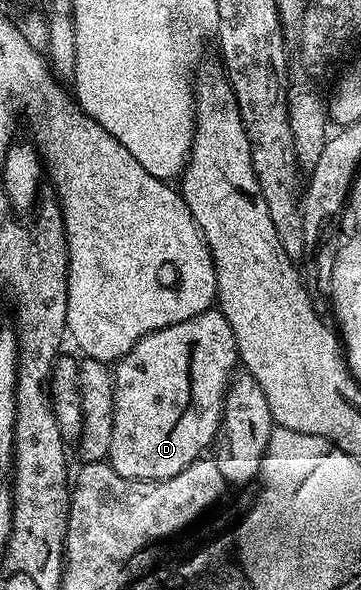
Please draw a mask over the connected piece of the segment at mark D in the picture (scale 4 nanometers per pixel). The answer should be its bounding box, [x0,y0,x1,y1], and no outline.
[107,307,238,481]

